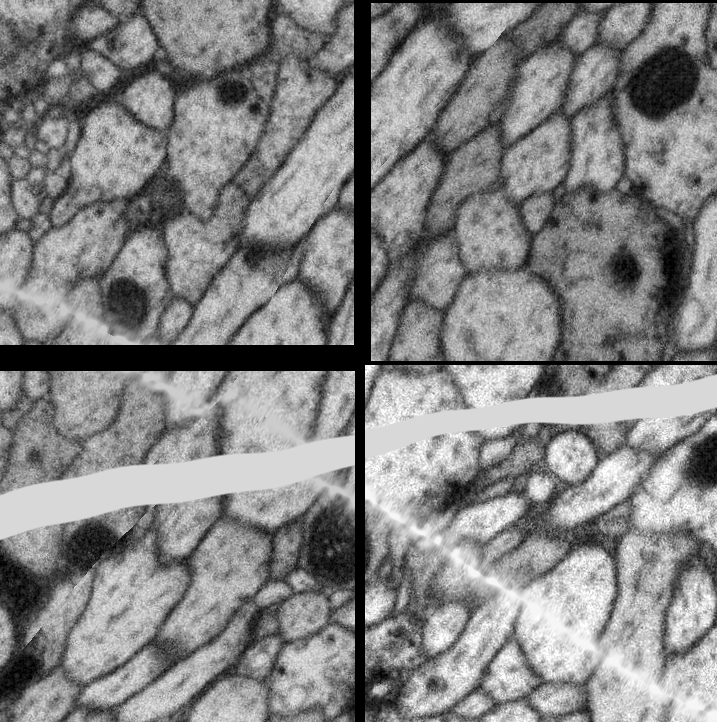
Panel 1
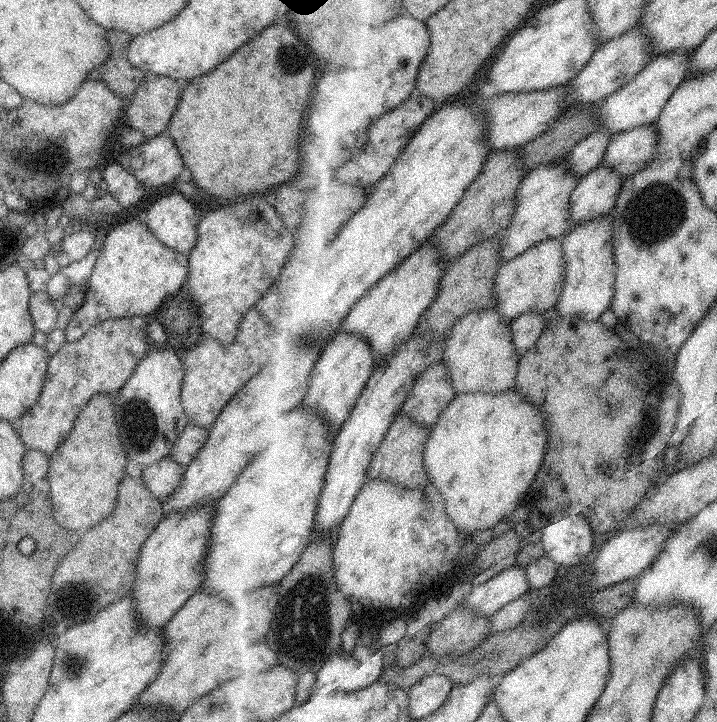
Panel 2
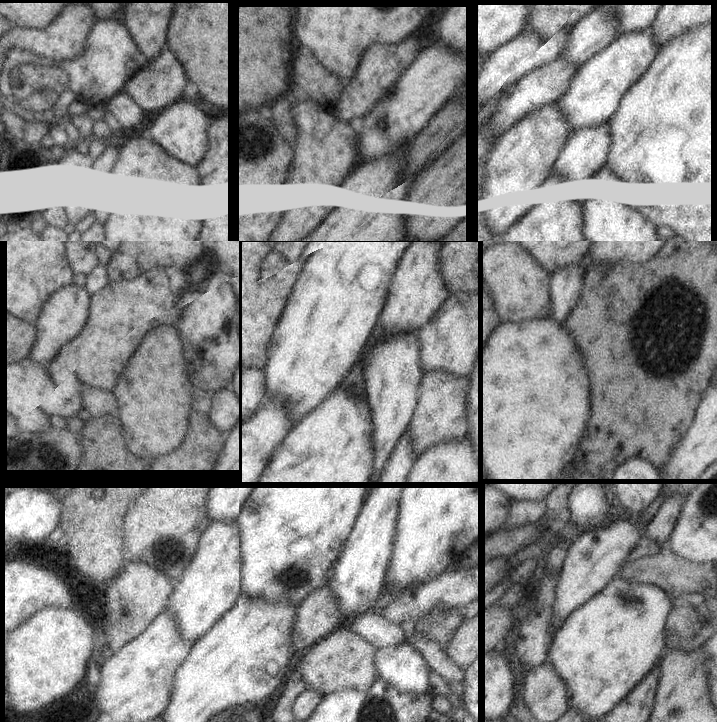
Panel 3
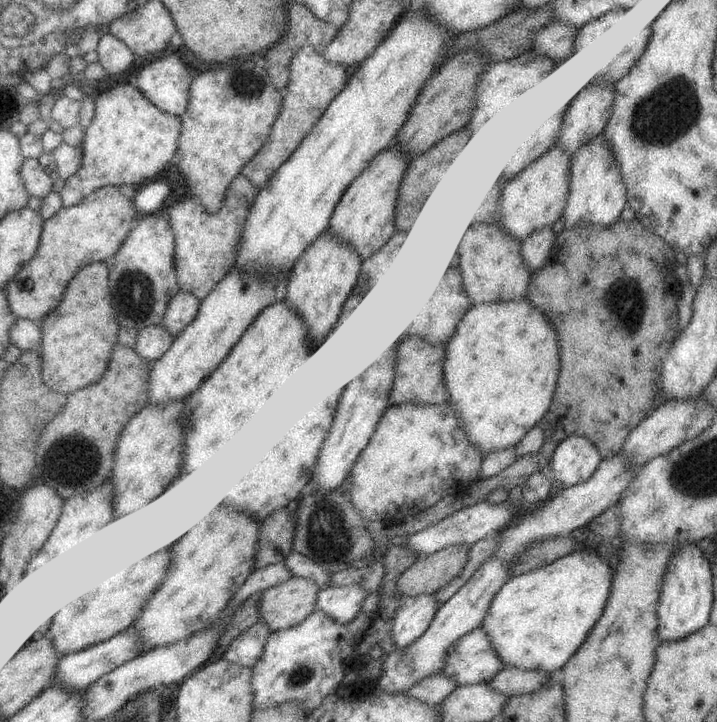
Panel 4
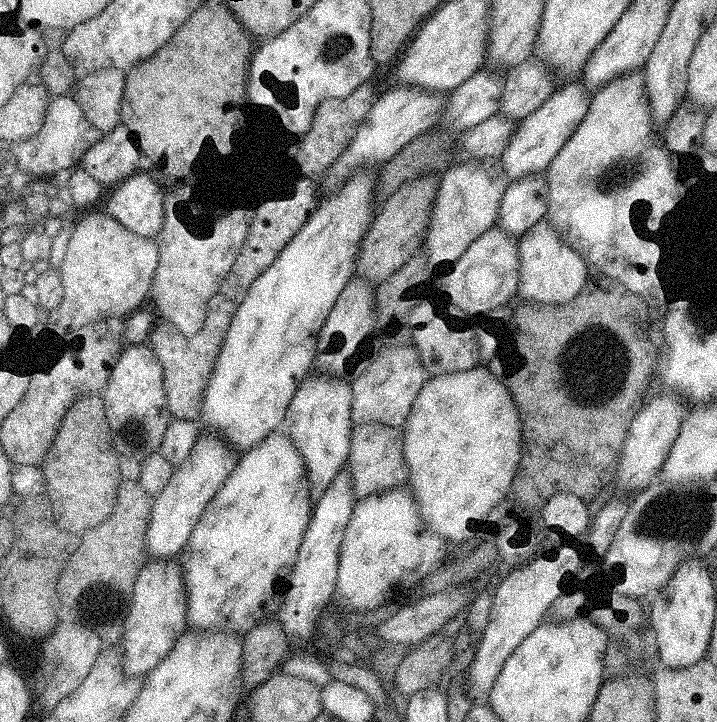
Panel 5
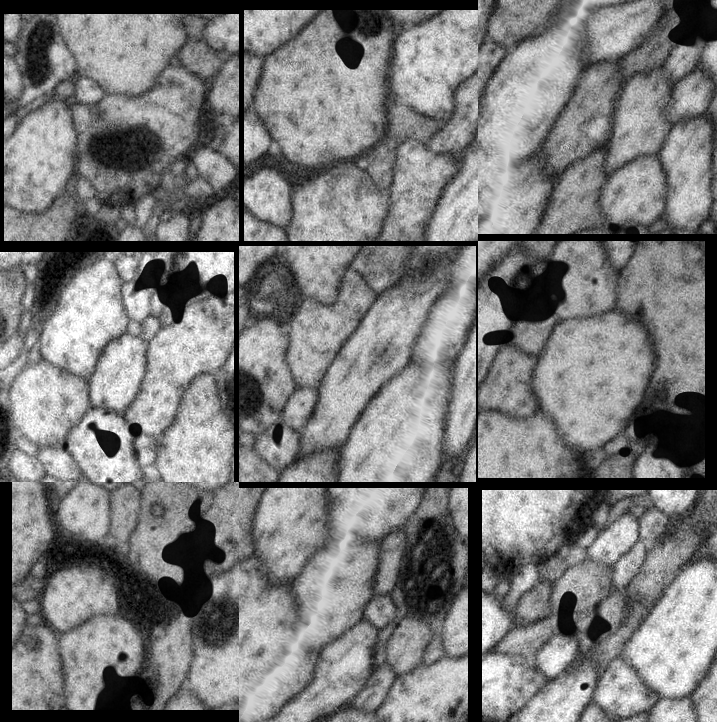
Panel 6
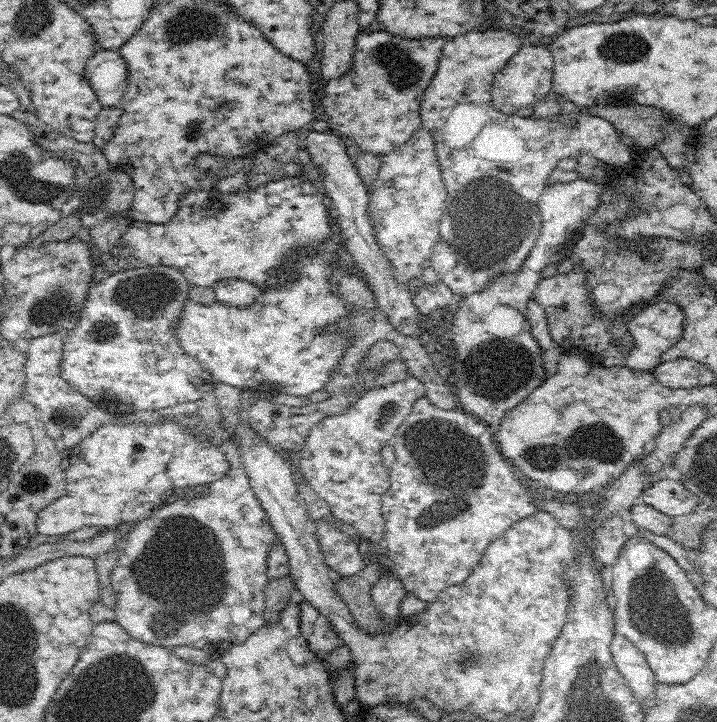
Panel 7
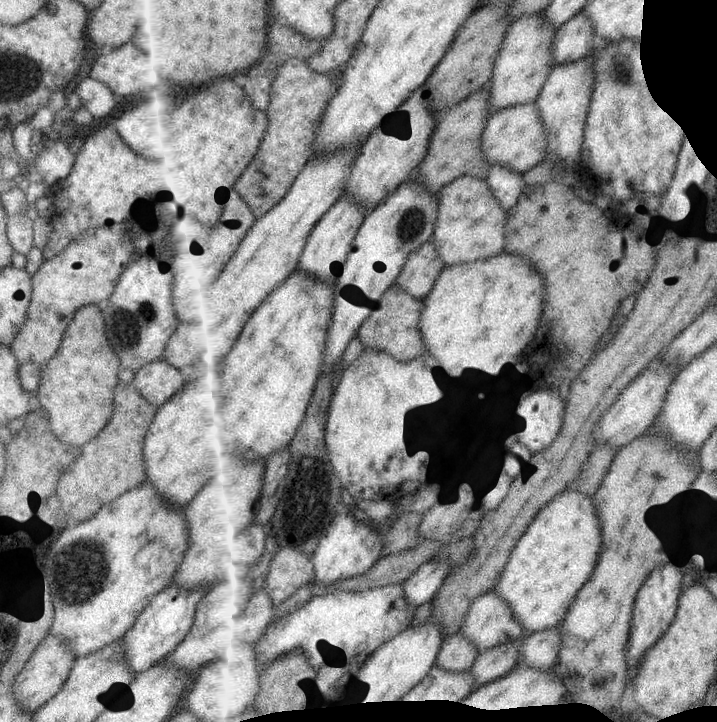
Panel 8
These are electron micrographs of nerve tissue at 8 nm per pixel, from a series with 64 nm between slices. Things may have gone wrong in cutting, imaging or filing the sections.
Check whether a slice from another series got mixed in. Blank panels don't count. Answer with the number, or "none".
7

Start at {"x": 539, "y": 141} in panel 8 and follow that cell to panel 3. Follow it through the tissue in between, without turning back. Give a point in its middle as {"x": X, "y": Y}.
{"x": 548, "y": 239}

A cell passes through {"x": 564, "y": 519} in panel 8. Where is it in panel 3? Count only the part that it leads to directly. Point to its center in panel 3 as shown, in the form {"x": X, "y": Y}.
{"x": 603, "y": 649}

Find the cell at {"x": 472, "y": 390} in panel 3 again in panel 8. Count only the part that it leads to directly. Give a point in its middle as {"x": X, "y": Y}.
{"x": 478, "y": 320}

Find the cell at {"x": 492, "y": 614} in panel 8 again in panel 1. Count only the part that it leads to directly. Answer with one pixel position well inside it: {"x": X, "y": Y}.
{"x": 509, "y": 677}

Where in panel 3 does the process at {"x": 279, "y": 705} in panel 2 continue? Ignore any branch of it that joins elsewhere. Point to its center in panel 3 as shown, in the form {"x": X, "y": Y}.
{"x": 342, "y": 660}

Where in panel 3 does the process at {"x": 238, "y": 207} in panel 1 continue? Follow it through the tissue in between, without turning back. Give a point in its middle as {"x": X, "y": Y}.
{"x": 257, "y": 307}

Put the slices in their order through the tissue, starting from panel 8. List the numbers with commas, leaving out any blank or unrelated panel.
8, 6, 2, 1, 4, 5, 3

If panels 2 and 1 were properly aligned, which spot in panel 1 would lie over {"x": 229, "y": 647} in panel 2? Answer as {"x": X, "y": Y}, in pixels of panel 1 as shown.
{"x": 259, "y": 557}

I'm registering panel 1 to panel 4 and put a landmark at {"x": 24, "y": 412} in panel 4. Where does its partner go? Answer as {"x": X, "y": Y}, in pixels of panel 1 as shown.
{"x": 36, "y": 460}

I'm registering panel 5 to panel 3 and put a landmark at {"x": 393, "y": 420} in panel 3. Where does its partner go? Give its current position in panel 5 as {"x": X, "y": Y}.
{"x": 321, "y": 478}

